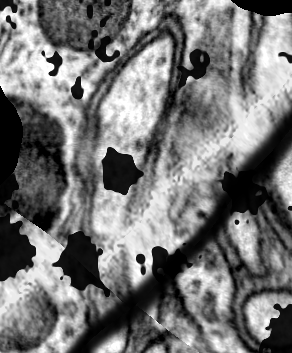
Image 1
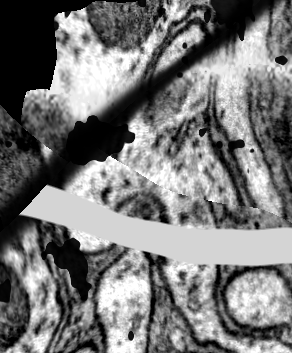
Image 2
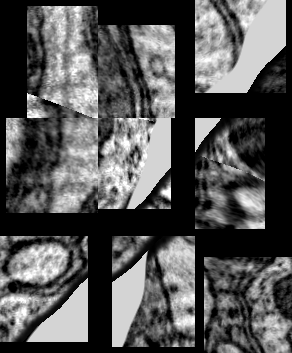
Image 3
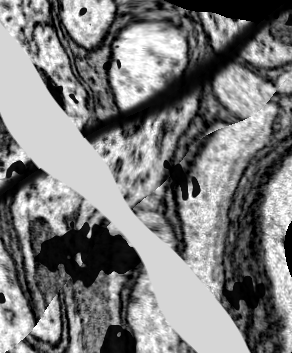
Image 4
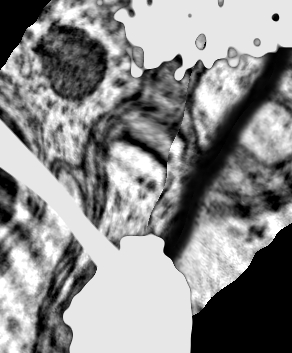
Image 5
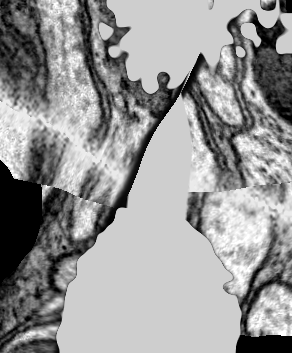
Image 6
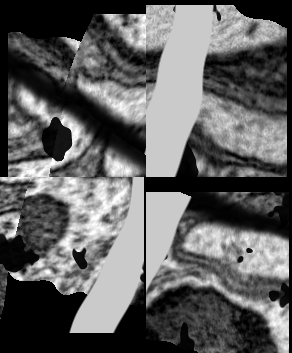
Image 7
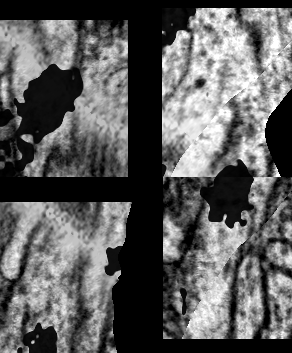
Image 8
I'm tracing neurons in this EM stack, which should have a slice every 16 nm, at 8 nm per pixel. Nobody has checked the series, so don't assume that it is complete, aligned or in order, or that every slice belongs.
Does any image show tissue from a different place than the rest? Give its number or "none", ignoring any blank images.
8

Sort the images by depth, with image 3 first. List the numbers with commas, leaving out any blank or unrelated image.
3, 6, 4, 5, 7, 1, 2

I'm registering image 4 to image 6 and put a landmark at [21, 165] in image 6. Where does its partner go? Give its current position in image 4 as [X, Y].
[285, 171]

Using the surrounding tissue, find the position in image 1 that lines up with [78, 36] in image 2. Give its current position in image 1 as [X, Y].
[30, 40]

